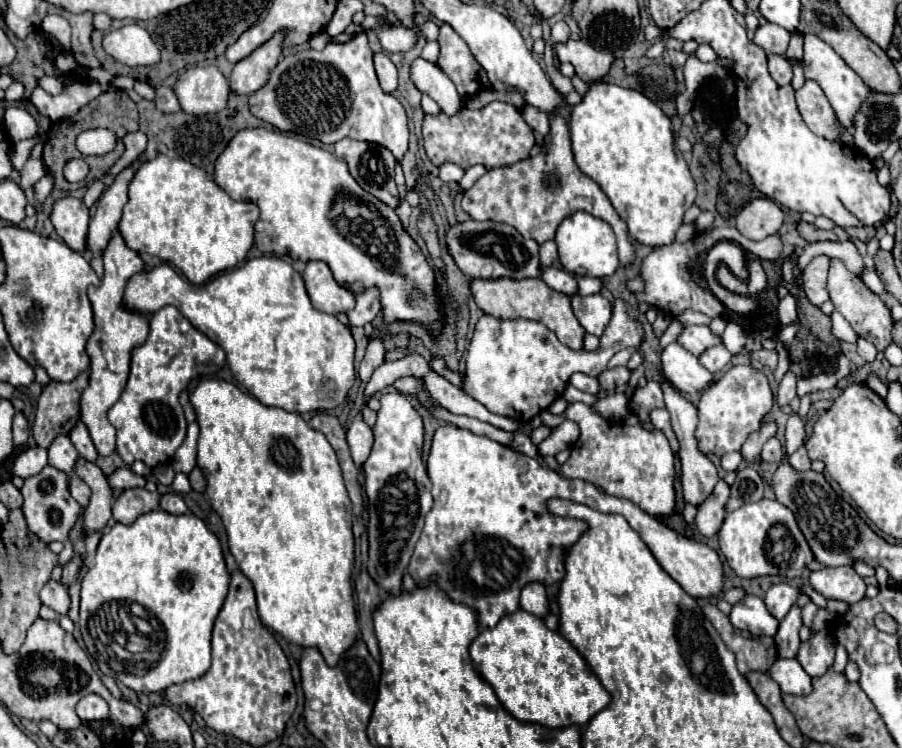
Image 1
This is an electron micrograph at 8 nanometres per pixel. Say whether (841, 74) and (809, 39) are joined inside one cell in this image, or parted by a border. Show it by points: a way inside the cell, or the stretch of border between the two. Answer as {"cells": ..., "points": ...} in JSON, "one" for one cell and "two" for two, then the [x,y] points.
{"cells":"one","points":[[823,58]]}

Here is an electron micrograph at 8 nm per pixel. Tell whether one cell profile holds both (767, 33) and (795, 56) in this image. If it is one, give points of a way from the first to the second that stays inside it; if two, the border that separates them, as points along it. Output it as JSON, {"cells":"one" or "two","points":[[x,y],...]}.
{"cells":"two","points":[[785,55],[786,50],[789,46],[791,33]]}

